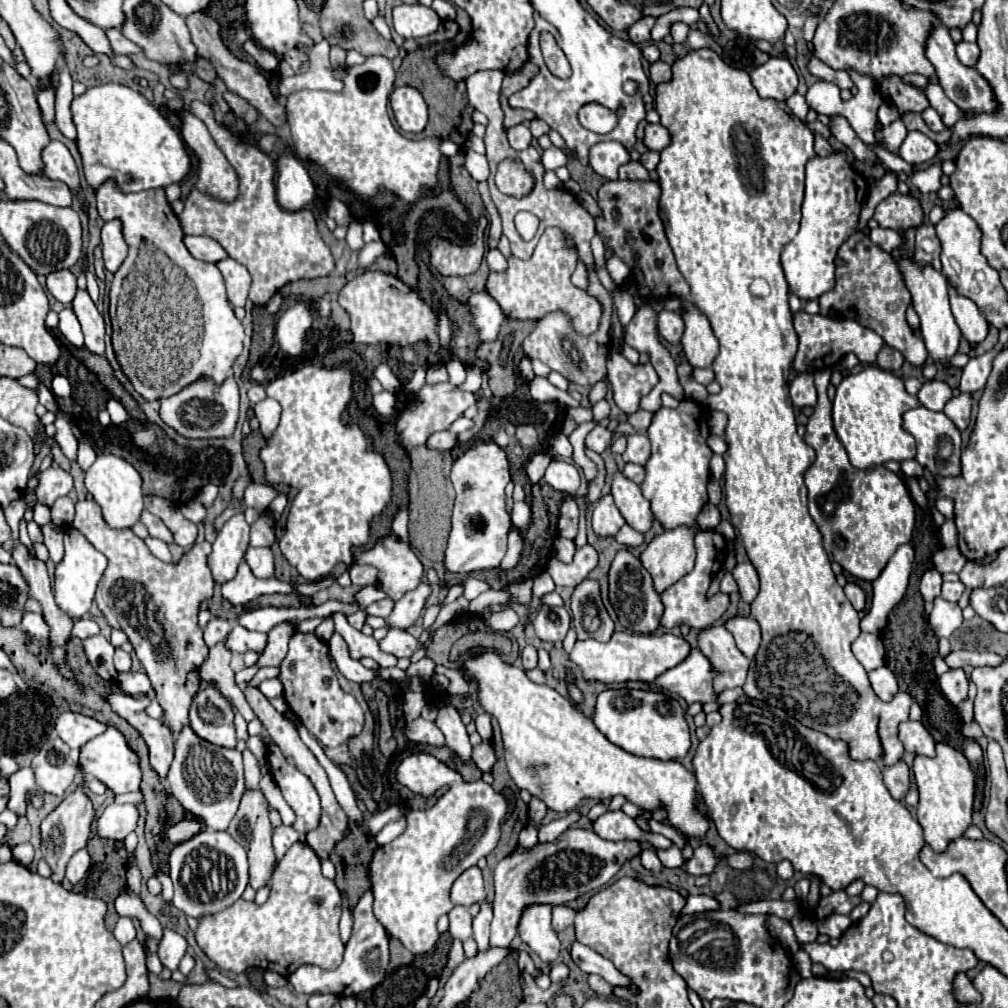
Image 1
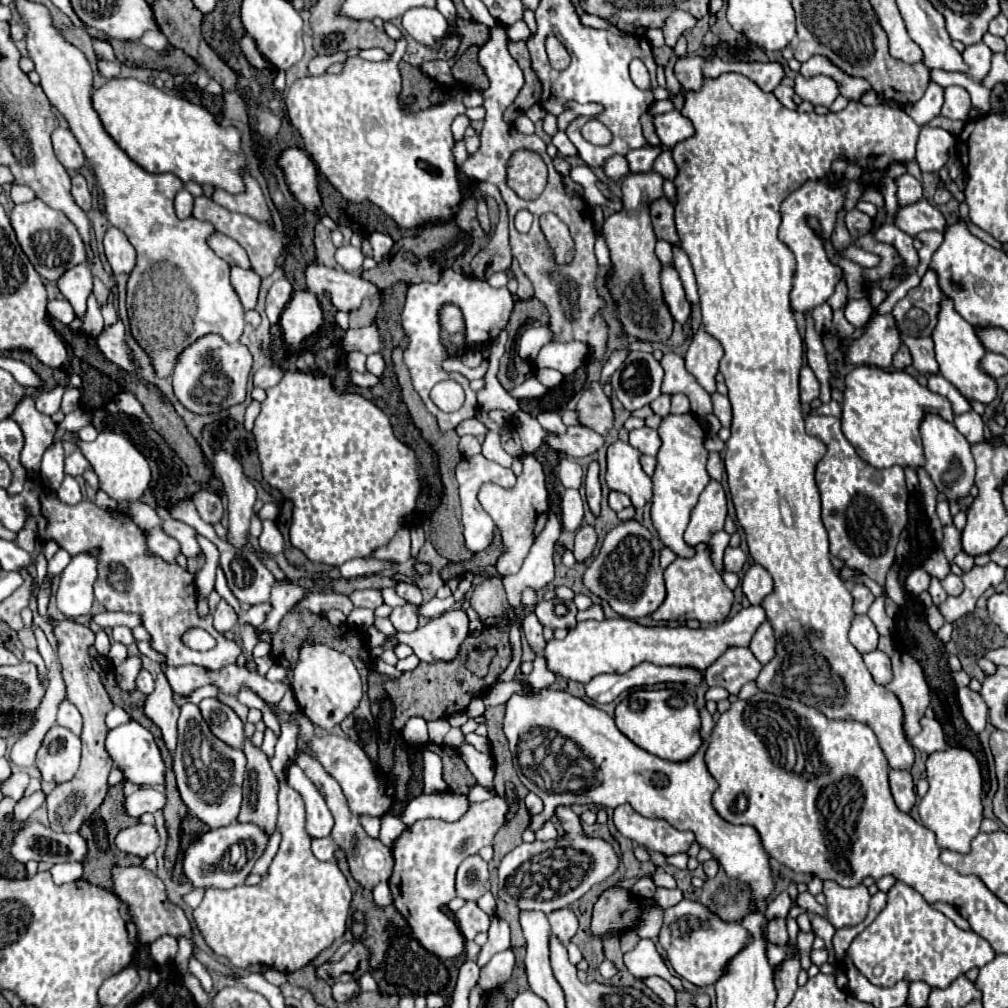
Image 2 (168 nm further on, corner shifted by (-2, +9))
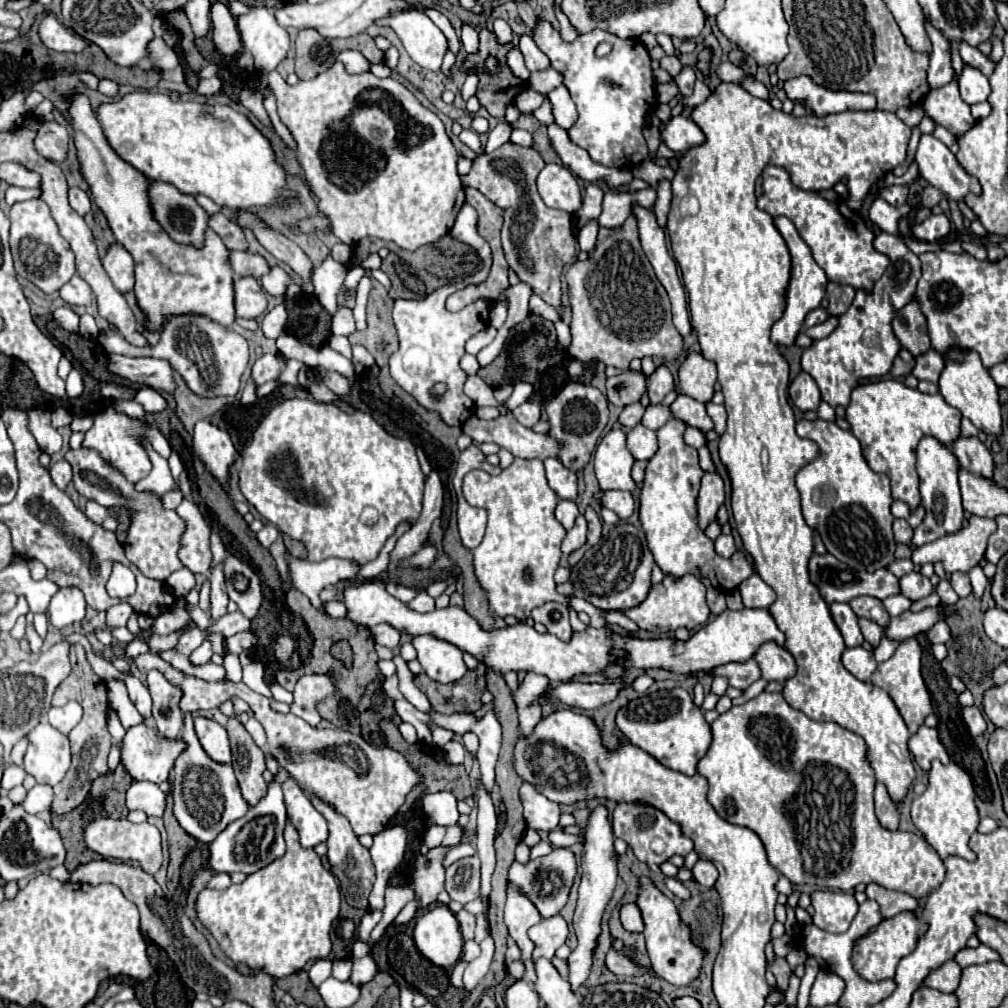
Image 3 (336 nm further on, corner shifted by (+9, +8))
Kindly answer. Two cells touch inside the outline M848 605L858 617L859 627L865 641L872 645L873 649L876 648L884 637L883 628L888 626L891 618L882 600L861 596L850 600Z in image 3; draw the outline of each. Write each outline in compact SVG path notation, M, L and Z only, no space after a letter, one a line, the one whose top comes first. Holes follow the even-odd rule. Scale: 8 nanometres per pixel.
M869 596L855 597L854 600L850 600L848 605L850 605L850 608L858 618L865 617L865 619L871 619L871 621L875 621L883 628L890 623L891 615L886 612L881 599Z
M865 617L858 618L858 621L865 641L872 645L873 649L876 648L884 637L883 627L875 623L875 621L871 621L871 619L865 619Z

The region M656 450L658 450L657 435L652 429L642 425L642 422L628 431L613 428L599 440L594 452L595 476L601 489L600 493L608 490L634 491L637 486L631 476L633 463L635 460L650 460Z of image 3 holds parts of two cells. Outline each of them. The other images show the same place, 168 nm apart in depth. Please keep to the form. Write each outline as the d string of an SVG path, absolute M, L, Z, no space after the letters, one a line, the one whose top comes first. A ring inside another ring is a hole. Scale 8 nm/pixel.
M636 425L626 431L626 446L635 460L650 460L658 450L657 435L645 425Z
M612 429L596 446L595 473L600 493L608 490L634 491L637 486L631 476L635 459L626 446L626 431Z

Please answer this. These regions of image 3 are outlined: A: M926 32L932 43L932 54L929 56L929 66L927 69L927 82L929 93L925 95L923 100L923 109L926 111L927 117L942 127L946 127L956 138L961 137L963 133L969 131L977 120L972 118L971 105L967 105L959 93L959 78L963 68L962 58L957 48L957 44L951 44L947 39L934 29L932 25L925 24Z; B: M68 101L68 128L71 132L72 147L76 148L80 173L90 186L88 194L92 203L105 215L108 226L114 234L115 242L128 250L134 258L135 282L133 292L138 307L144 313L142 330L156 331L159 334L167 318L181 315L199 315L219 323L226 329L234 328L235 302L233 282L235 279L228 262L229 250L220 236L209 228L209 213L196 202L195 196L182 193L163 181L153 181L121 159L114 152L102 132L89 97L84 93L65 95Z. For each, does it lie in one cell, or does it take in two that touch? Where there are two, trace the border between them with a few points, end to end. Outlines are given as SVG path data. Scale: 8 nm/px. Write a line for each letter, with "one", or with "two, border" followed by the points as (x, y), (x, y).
A: two, border (951, 44), (948, 52), (950, 64), (954, 72), (953, 76), (946, 84), (929, 92)
B: two, border (153, 181), (147, 187), (150, 210), (154, 219), (176, 241), (199, 247), (208, 228)

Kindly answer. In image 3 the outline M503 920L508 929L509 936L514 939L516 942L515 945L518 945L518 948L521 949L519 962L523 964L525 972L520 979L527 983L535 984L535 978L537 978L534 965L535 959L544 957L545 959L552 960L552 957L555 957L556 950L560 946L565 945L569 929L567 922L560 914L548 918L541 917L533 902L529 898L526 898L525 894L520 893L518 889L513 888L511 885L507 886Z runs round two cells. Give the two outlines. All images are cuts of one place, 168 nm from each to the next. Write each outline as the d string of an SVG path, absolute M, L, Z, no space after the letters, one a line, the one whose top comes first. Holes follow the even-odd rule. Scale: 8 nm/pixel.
M507 886L507 898L503 910L503 920L508 929L509 936L516 942L521 949L519 962L523 964L525 972L520 979L530 984L535 984L535 960L532 953L535 948L534 941L530 940L529 929L539 923L543 917L540 916L537 907L525 894L520 893L513 886Z
M560 914L542 918L539 923L532 926L528 932L530 940L535 943L532 959L544 957L552 960L556 950L565 945L568 929L566 920Z

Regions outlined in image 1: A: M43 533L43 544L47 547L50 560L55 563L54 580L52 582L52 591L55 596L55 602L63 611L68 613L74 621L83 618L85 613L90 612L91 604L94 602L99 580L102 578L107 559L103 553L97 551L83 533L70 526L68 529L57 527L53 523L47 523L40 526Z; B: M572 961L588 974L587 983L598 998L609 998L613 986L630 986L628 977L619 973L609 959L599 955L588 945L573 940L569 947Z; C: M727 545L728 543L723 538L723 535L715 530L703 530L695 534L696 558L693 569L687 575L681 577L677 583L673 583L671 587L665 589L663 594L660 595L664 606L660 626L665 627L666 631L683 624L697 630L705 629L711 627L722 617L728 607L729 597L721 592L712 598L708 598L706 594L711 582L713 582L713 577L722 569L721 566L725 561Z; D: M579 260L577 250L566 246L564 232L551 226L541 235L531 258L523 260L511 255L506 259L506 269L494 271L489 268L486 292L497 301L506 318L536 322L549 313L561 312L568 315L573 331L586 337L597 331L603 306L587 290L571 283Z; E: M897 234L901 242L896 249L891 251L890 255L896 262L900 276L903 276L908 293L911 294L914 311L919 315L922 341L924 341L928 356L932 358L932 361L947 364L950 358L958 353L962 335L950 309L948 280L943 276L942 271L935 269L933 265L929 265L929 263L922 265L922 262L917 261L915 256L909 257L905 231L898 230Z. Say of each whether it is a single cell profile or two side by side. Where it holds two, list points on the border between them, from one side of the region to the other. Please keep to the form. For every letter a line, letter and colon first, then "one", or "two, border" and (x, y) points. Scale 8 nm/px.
A: two, border (66, 529), (63, 533), (63, 554), (56, 564)
B: two, border (588, 974), (595, 973), (600, 975), (612, 986)
C: one
D: one
E: one

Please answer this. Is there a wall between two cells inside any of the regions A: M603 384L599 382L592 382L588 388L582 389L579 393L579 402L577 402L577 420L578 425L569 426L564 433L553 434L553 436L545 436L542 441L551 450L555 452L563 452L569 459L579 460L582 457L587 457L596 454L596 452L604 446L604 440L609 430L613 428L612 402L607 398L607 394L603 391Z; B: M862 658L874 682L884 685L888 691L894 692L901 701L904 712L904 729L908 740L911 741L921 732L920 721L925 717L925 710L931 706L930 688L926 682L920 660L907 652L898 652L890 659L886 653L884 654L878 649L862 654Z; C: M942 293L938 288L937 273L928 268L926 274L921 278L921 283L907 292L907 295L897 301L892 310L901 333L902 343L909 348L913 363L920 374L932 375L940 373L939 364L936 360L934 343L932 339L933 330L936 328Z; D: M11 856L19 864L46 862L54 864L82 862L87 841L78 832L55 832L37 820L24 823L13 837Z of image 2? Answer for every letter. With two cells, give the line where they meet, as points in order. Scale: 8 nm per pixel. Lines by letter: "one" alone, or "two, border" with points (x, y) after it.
A: two, border (578, 425), (587, 427), (604, 437)
B: two, border (890, 659), (892, 678), (884, 685)
C: two, border (902, 336), (917, 337), (931, 337)
D: one

